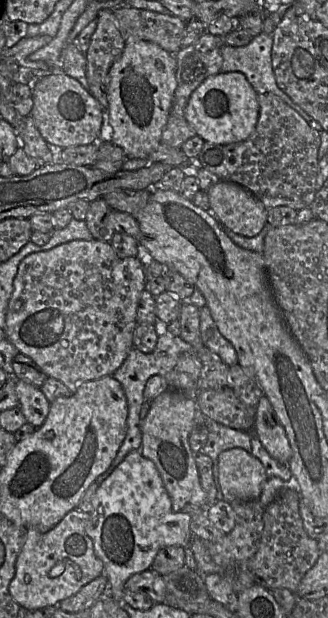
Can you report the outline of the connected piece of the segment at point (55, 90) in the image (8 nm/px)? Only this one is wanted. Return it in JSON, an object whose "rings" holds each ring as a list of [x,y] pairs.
{"rings":[[[32,71],[36,80],[31,88],[33,106],[30,115],[49,146],[61,150],[71,146],[97,143],[103,118],[101,106],[89,90],[62,71]]]}

